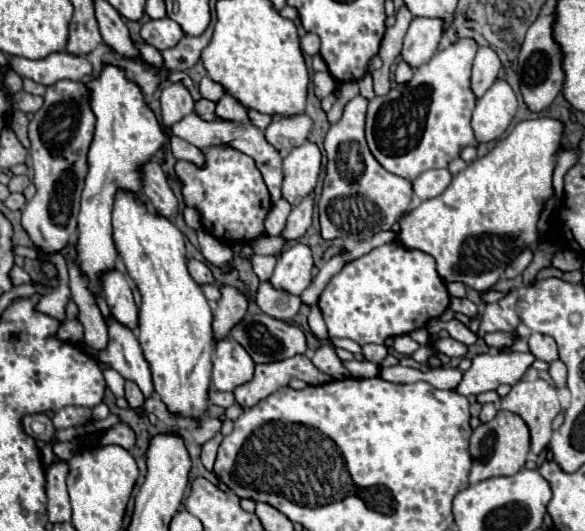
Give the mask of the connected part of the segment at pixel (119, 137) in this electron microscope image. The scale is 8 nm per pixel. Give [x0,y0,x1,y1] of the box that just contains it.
[78,65,168,287]

